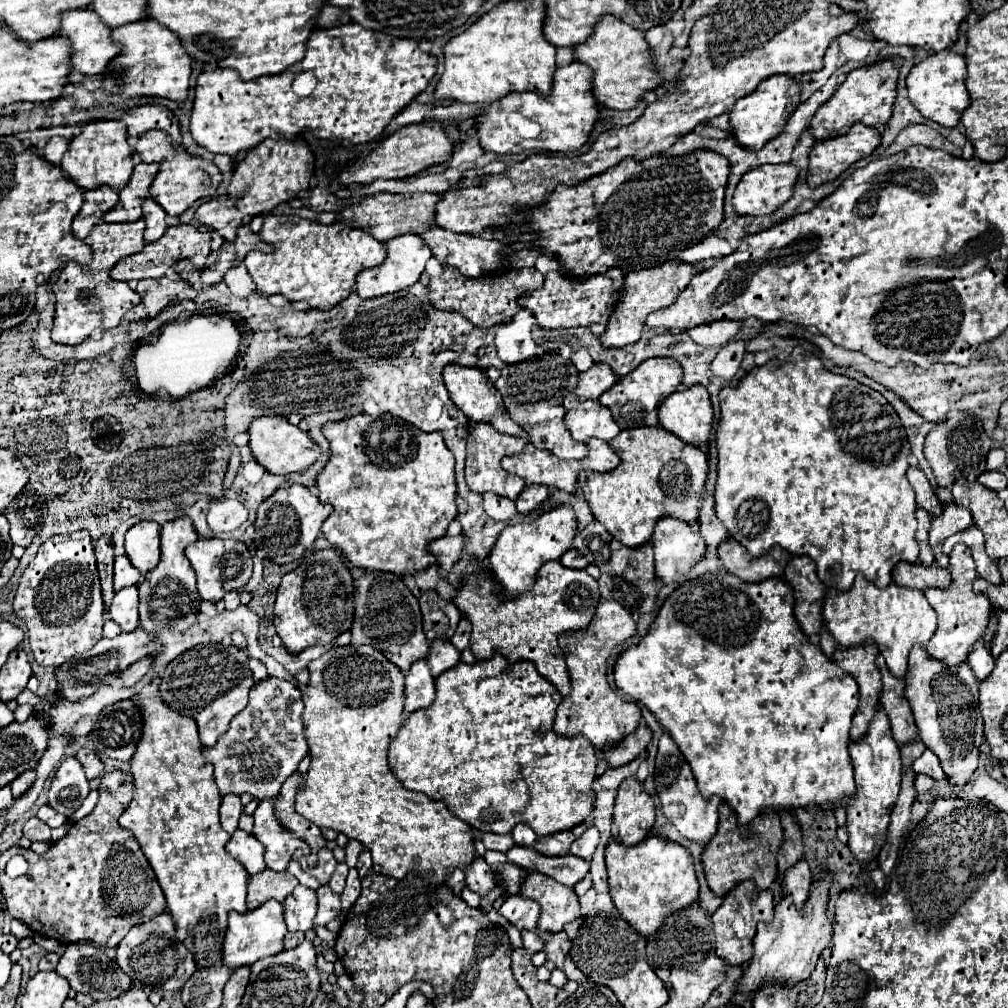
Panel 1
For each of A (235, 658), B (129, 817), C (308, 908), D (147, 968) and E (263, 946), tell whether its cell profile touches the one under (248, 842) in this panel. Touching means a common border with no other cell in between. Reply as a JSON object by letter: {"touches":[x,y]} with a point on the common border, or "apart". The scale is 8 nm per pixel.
{"A":"apart","B":{"touches":[235,857]},"C":"apart","D":"apart","E":"apart"}

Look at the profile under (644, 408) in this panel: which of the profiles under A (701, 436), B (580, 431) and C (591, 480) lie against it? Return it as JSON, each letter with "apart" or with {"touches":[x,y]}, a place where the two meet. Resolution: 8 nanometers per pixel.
{"A":{"touches":[661,404]},"B":{"touches":[610,412]},"C":{"touches":[639,427]}}

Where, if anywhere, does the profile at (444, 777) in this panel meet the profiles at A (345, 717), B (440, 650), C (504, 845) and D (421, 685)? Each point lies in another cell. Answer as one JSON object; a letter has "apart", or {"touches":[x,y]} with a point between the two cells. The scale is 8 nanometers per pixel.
{"A":{"touches":[418,791]},"B":{"touches":[447,669]},"C":{"touches":[494,832]},"D":{"touches":[431,702]}}

